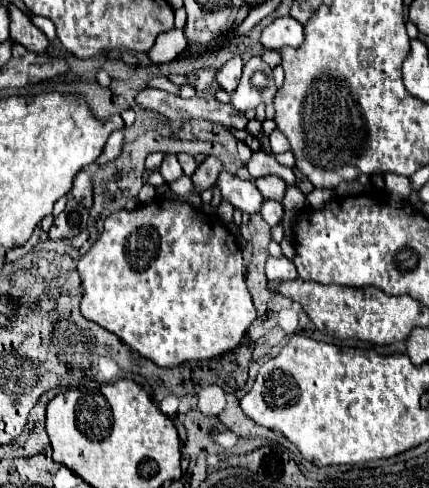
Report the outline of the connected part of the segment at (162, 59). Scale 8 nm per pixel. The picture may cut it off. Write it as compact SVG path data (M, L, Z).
M169 29L169 33L161 33L153 45L153 49L147 53L153 63L171 63L181 51L185 51L189 45L187 35L183 29Z

